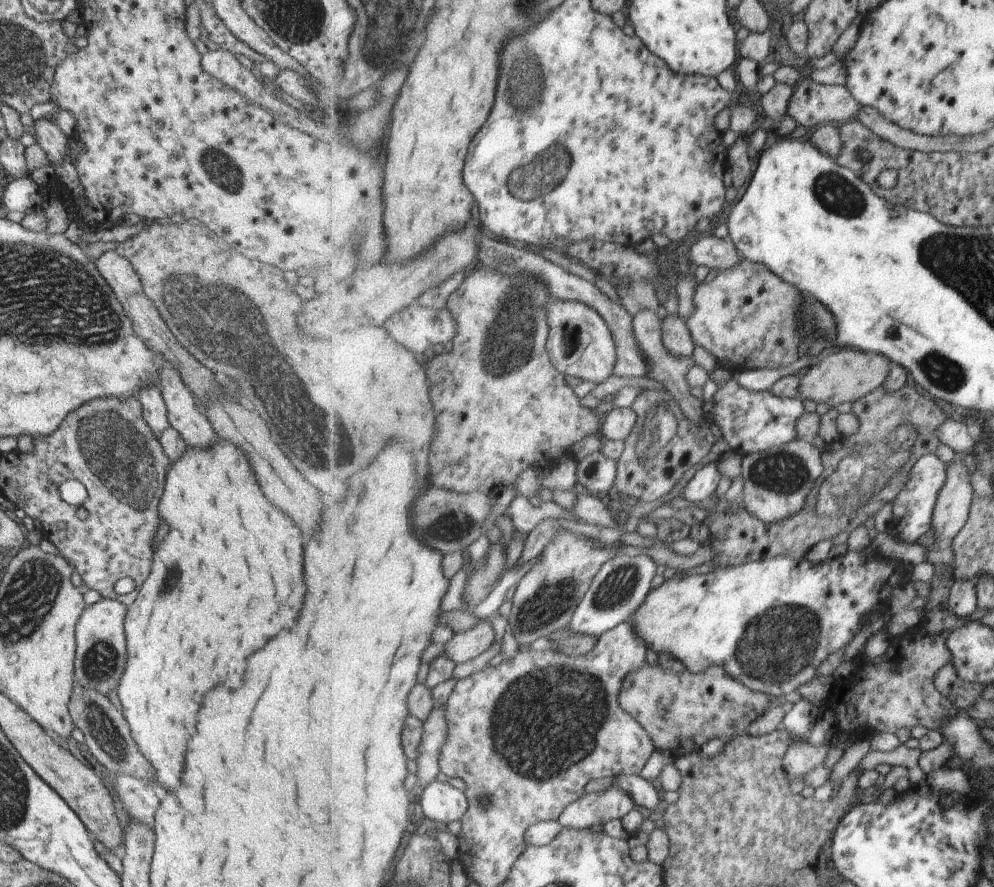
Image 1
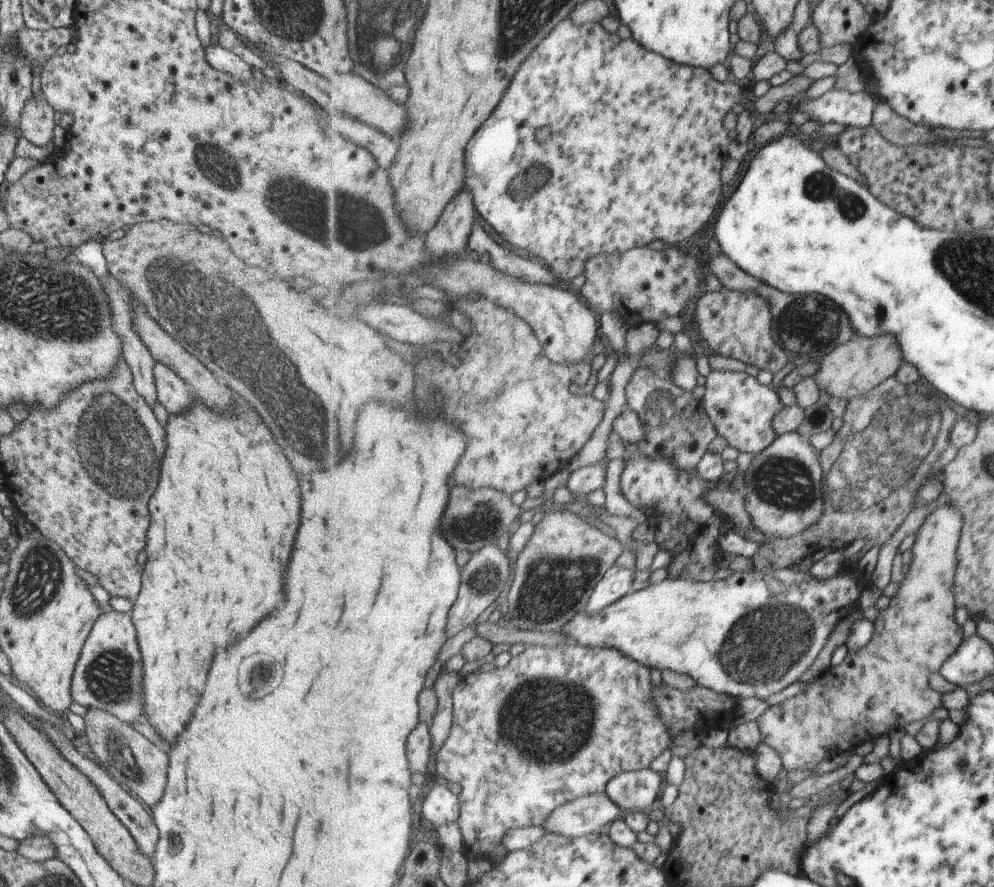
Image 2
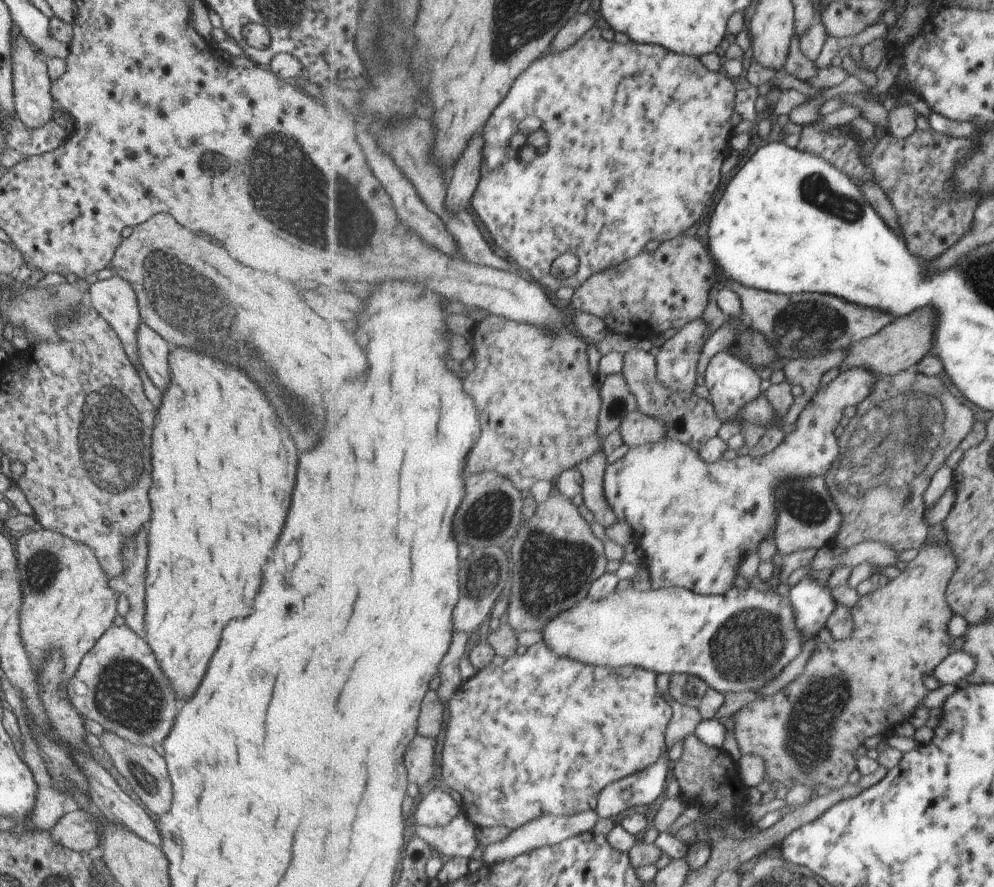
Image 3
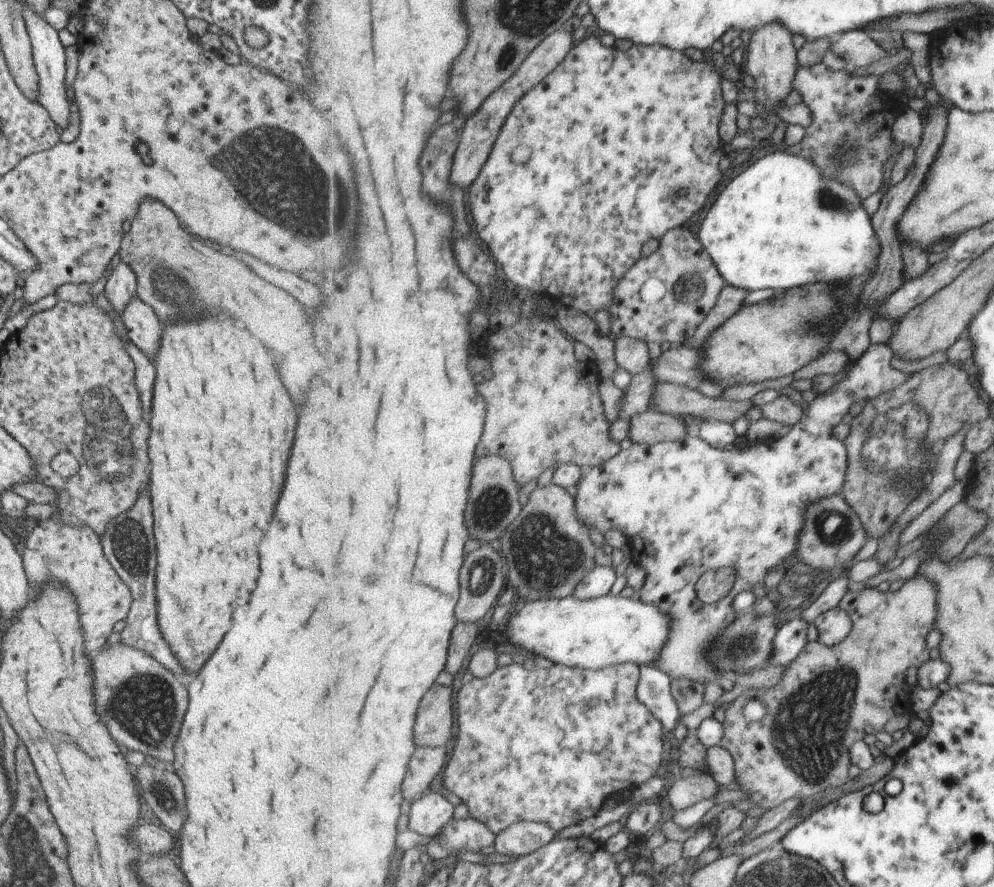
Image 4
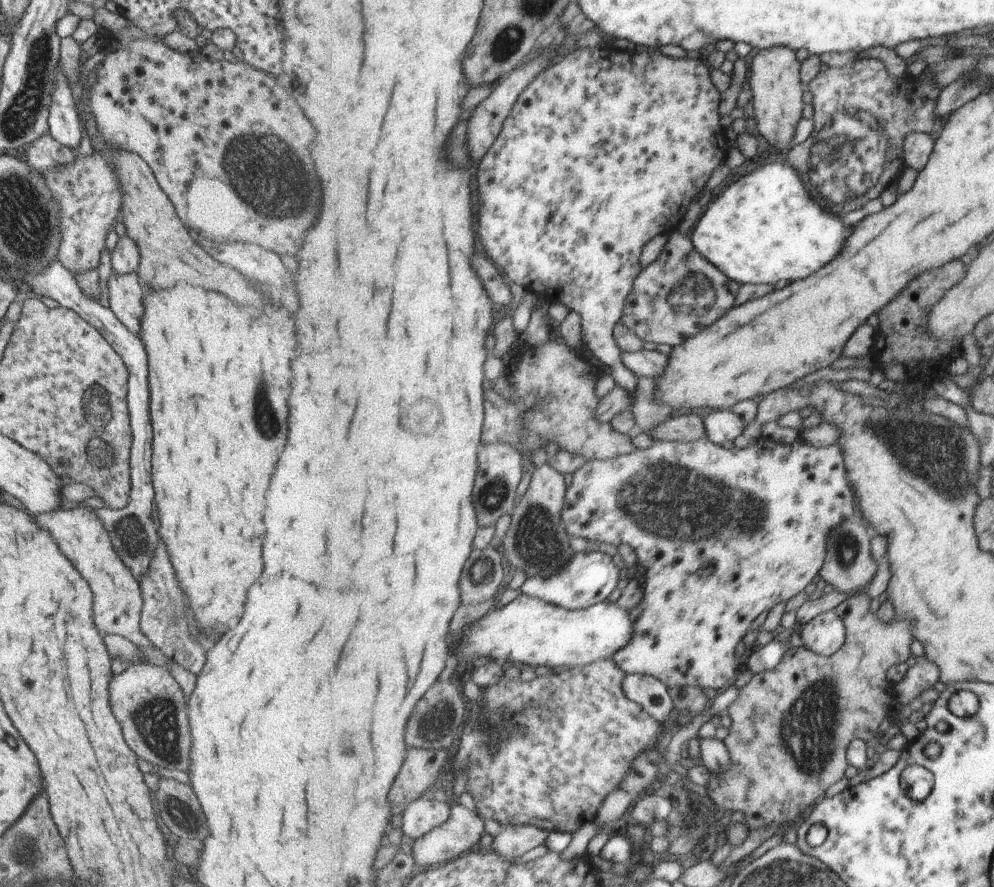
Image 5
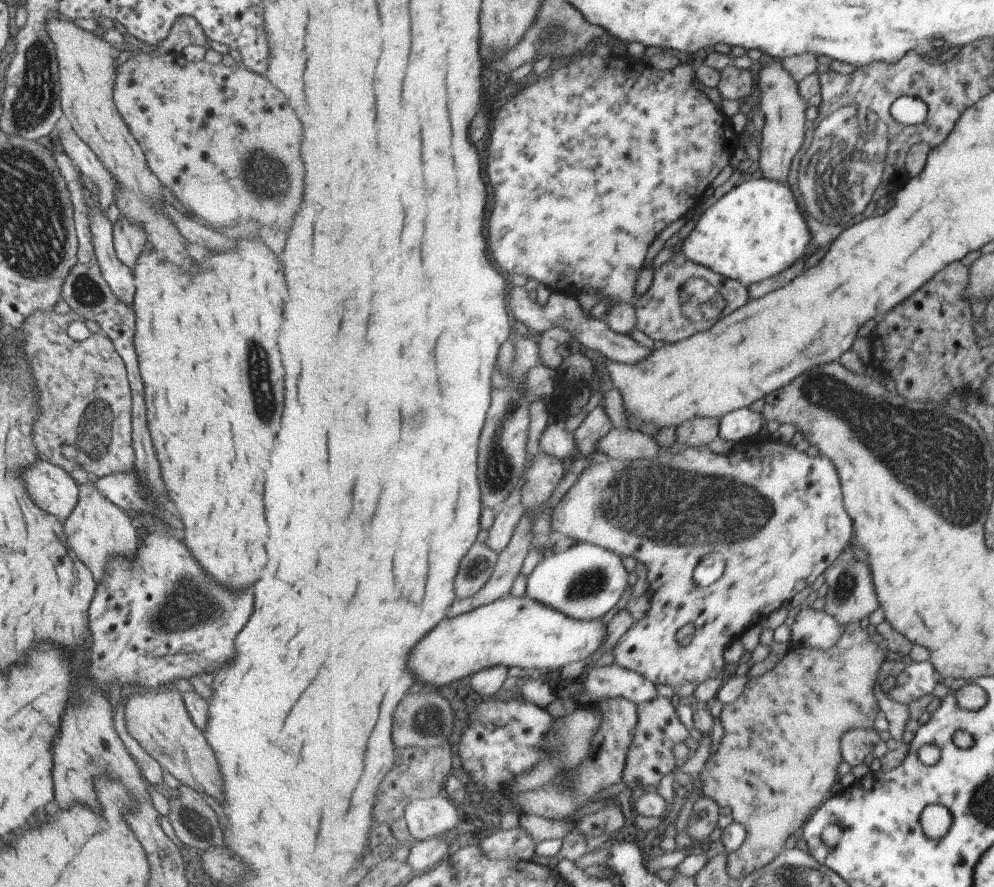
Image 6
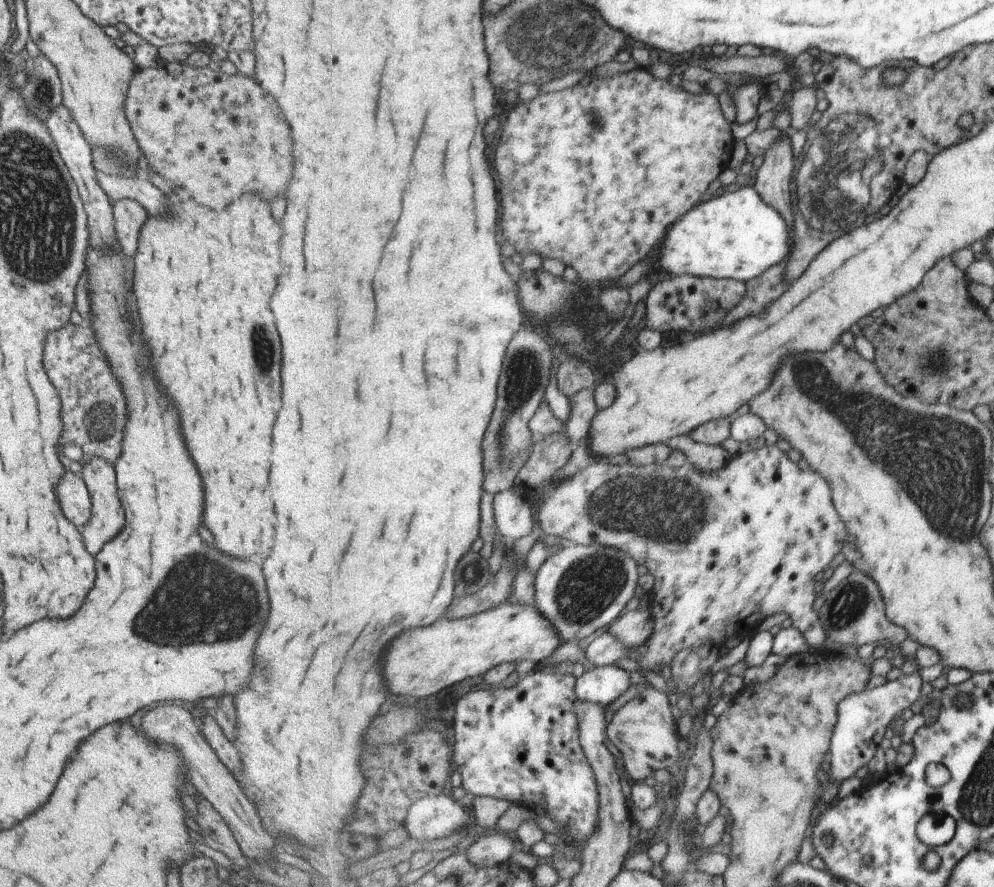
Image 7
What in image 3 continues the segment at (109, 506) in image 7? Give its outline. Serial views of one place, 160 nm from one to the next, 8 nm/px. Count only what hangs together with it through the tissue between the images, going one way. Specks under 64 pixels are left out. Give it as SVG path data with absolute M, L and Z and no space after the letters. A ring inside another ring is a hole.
M47 529L32 530L23 534L15 543L15 554L16 554L16 565L18 568L18 573L20 576L20 587L22 590L22 603L20 606L20 611L18 614L18 629L20 630L20 637L22 640L22 645L28 654L30 660L31 668L35 670L35 676L38 675L40 671L40 666L46 661L46 656L53 650L59 649L62 654L62 659L64 662L64 676L62 677L62 688L67 686L68 680L73 676L73 673L77 670L80 660L83 655L95 644L95 641L105 632L113 623L113 618L115 618L115 604L117 602L117 591L114 591L108 585L108 576L106 572L103 572L101 565L95 558L94 552L85 543L80 543L79 541L71 540L62 534L55 531L50 531Z

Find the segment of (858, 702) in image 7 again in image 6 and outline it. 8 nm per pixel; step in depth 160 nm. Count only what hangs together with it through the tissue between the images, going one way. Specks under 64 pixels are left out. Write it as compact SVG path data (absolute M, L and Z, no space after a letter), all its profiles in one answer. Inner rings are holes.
M930 660L922 663L908 661L906 669L887 694L898 703L907 705L931 694L939 681L939 674ZM851 729L842 736L843 761L849 766L859 766L865 762L867 754L873 752L879 740L879 731L871 729Z

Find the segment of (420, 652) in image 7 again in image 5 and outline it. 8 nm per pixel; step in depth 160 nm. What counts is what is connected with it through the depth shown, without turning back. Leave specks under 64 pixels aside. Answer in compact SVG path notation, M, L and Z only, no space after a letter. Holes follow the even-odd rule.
M522 593L510 603L502 607L491 609L485 616L474 622L474 625L465 631L460 638L462 643L455 644L451 650L455 652L455 666L459 662L473 662L477 658L491 658L501 664L517 664L520 662L525 668L536 666L559 666L582 667L588 664L609 659L623 647L629 644L634 635L634 620L631 612L619 608L615 603L599 603L588 609L571 610L547 601Z

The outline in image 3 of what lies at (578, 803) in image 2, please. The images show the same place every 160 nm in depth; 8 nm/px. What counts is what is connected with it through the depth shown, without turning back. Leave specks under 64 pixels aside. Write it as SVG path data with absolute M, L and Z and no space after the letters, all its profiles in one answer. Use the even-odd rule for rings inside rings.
M596 810L575 814L575 816L557 816L557 818L555 818L555 816L543 816L543 818L533 820L533 822L527 822L527 824L521 826L519 830L511 831L511 834L505 840L485 847L482 856L483 862L487 865L513 860L518 856L533 852L535 849L561 844L564 840L570 839L571 837L577 837L580 834L592 832L600 817L596 813Z

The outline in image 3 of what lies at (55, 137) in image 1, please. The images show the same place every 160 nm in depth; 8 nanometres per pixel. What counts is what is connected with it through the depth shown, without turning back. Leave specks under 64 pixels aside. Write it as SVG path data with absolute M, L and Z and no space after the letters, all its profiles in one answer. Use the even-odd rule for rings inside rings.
M23 35L9 36L10 42L10 79L12 82L12 97L14 114L27 128L37 128L49 122L53 110L50 82L47 77L45 63L33 53L32 46Z

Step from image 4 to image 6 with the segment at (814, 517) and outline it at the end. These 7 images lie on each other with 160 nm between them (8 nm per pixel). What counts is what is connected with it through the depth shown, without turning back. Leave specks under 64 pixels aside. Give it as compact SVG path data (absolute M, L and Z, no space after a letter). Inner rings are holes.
M849 544L836 563L832 564L825 572L825 580L829 589L825 596L826 603L823 610L835 618L843 630L850 624L861 622L863 618L871 616L879 608L879 600L877 600L871 568L869 568L867 562L855 560L851 556L851 548L852 545Z

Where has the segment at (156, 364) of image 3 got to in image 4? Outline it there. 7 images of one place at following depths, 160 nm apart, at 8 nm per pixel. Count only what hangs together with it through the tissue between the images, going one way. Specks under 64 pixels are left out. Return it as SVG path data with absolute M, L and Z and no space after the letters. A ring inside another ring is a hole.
M135 296L123 307L120 319L125 328L126 337L152 362L162 330L155 311Z

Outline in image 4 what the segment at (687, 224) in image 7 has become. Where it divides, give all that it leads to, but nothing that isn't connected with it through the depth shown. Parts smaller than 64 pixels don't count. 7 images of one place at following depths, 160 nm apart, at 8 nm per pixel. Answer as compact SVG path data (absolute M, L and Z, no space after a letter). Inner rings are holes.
M784 149L760 158L726 185L702 220L698 236L727 284L776 293L811 282L841 282L855 288L875 272L881 244L879 238L875 240L863 199L853 187L826 174L806 157L788 154Z

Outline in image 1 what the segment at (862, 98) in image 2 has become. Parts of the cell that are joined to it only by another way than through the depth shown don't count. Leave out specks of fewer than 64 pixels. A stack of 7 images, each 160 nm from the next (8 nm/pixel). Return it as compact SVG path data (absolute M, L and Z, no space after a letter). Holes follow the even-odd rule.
M804 78L798 84L787 102L787 114L797 122L797 125L805 126L810 133L819 126L829 123L840 127L851 120L859 120L862 108L865 107L853 96L847 84L820 85L810 78Z

